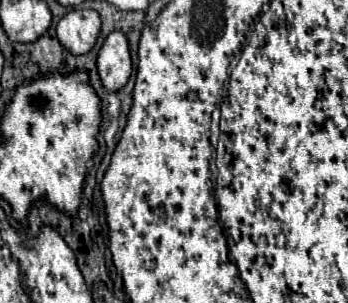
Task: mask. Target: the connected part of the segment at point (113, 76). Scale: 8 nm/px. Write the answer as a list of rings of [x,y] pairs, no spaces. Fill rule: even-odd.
[[[121,31],[109,33],[99,51],[97,71],[103,85],[109,91],[119,91],[129,81],[131,55],[129,55],[129,39],[125,33]]]

